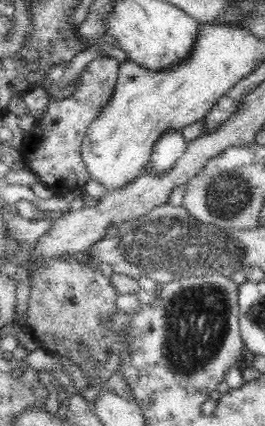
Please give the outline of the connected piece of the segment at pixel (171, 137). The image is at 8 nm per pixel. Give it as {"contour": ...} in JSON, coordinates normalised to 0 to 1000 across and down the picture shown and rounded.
{"contour":[[[634,300],[596,333],[581,338],[570,362],[562,404],[574,408],[626,408],[657,394],[664,376],[702,357],[702,329],[687,319],[687,305]]]}

